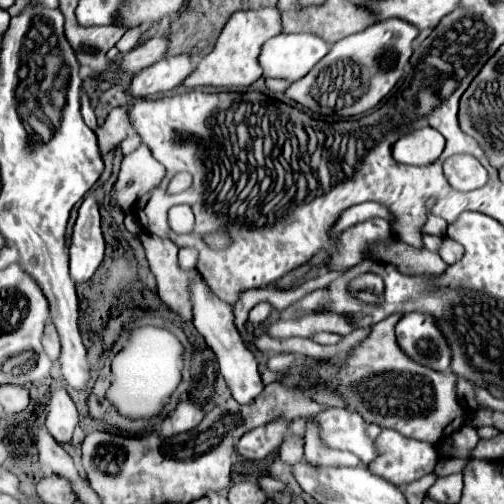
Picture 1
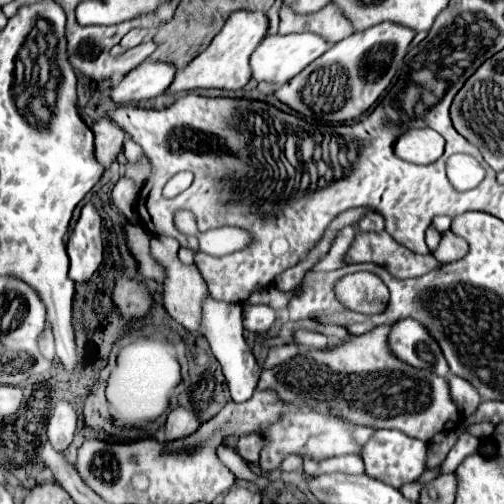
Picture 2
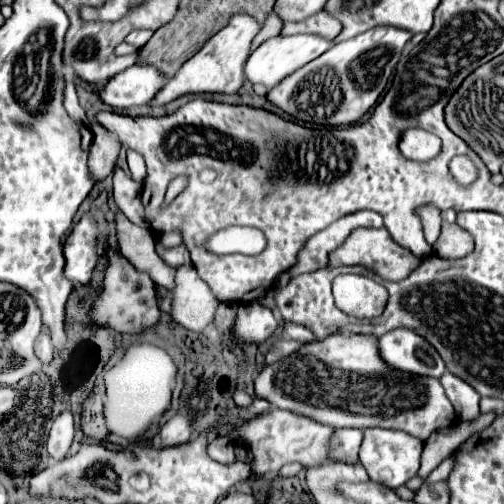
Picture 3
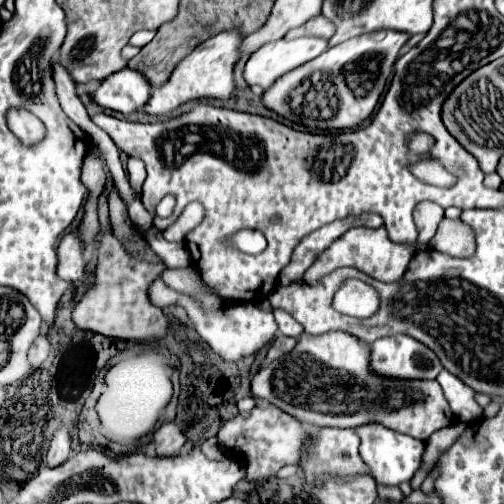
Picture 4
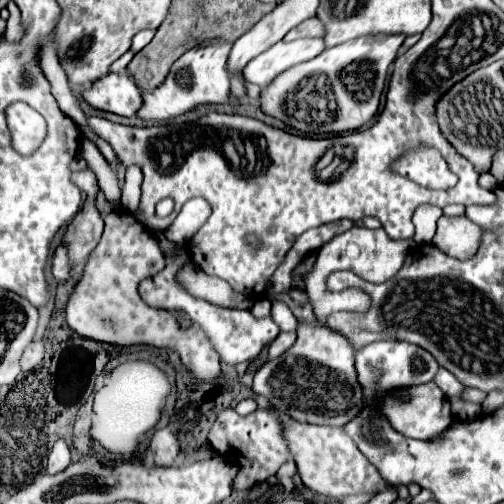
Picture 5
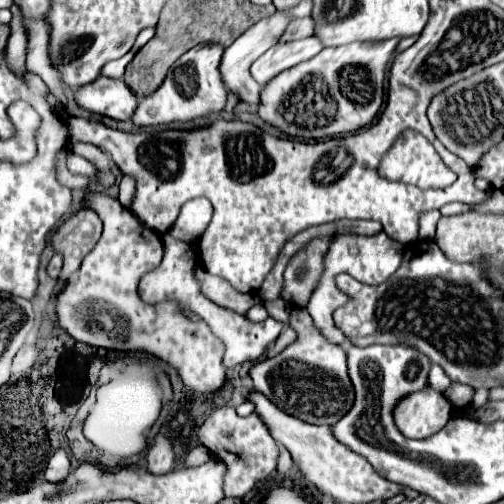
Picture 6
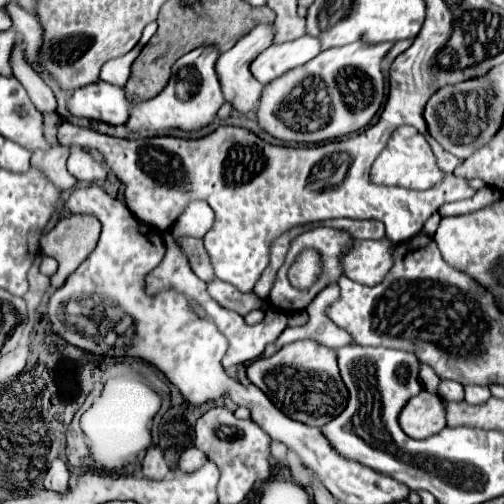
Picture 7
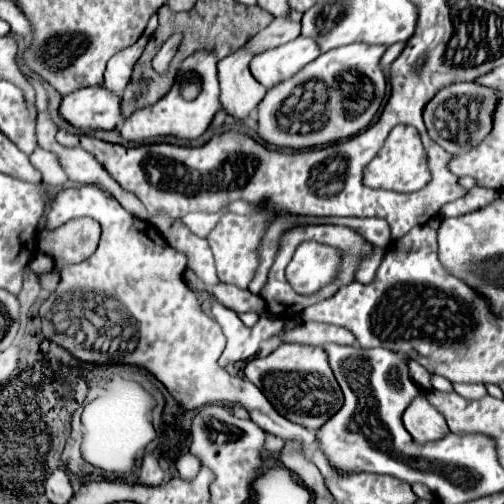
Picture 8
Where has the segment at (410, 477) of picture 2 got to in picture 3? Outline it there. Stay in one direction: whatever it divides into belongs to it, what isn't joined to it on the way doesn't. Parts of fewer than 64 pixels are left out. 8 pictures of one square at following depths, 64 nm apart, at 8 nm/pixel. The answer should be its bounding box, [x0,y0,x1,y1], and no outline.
[360,428,423,488]

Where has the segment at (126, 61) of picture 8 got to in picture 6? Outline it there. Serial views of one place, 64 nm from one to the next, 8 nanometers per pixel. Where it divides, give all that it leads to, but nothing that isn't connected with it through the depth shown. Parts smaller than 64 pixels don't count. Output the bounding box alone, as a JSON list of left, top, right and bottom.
[101,50,135,79]

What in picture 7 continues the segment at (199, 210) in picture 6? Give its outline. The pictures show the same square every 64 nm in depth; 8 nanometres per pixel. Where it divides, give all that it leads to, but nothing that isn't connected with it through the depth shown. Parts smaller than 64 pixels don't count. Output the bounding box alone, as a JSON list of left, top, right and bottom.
[174,202,214,236]

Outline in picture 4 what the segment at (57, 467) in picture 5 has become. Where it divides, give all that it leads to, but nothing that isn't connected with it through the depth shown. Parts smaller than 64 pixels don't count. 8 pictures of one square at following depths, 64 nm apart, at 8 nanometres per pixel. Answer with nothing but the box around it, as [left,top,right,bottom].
[46,426,70,468]

